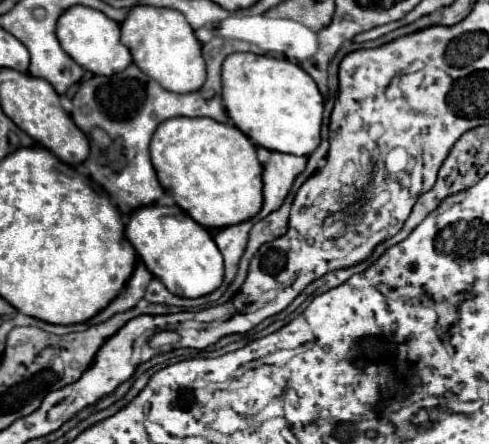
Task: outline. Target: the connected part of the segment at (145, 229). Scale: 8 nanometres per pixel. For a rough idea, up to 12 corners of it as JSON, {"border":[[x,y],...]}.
{"border":[[178,205],[136,209],[126,237],[170,293],[222,285],[210,231]]}

